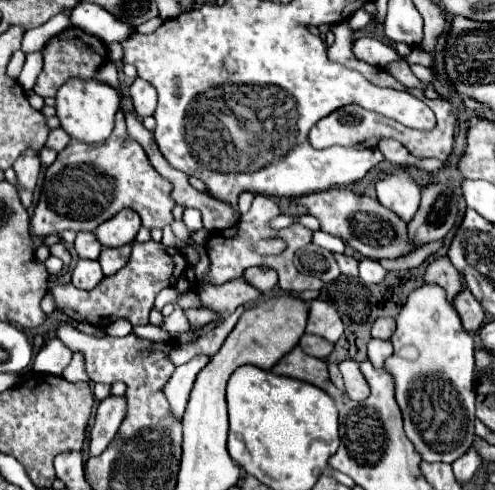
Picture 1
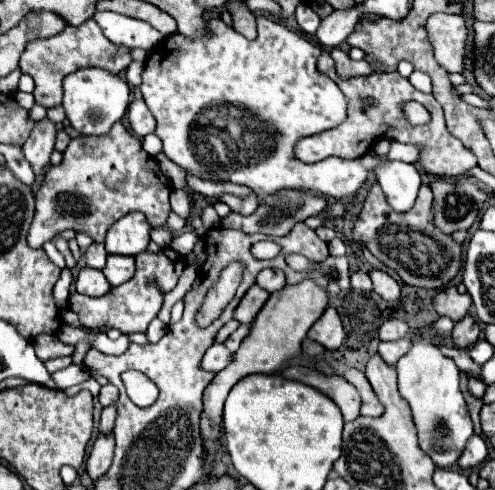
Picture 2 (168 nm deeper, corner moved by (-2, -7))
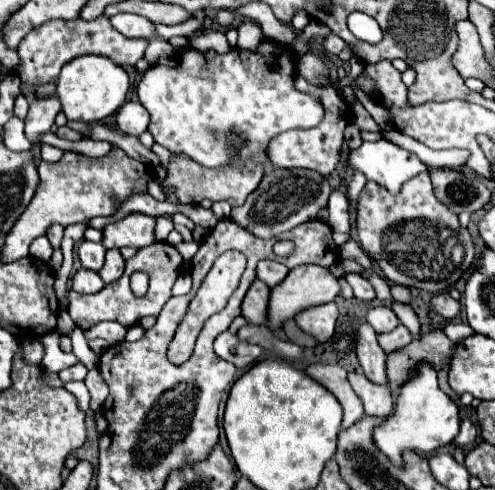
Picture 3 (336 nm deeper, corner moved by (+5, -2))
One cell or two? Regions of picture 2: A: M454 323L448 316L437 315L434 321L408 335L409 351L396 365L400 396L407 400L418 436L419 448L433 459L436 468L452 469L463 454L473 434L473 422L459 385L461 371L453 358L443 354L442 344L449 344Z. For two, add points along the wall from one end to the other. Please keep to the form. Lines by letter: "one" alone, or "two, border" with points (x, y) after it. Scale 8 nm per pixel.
A: one

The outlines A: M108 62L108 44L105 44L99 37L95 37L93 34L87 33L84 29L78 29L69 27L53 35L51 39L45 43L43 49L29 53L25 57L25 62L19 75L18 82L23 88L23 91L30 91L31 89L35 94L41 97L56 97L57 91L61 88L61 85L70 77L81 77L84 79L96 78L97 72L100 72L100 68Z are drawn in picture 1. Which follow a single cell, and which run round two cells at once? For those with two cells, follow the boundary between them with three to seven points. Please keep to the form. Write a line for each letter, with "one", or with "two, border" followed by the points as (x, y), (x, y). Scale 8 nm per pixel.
A: two, border (41, 50), (41, 70), (37, 74), (32, 88)

